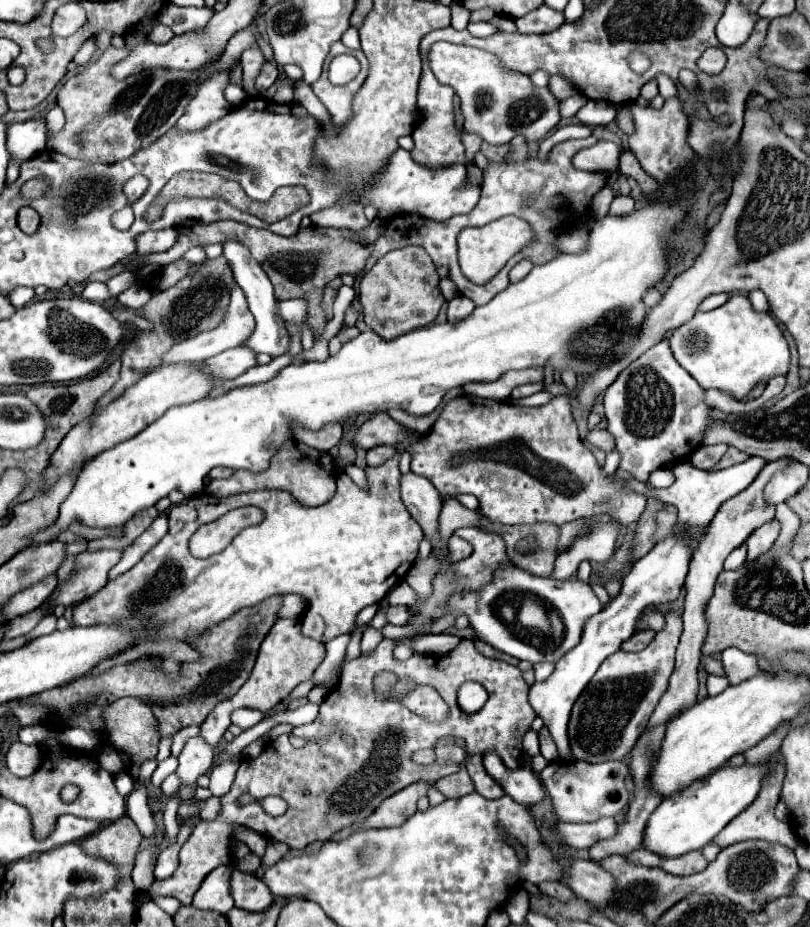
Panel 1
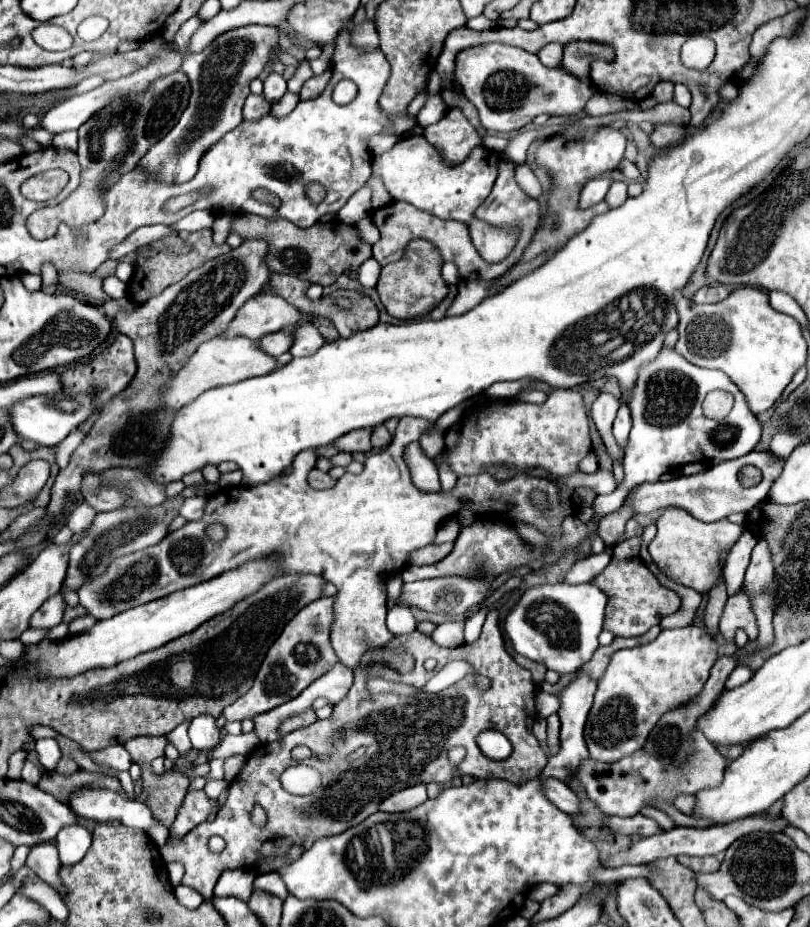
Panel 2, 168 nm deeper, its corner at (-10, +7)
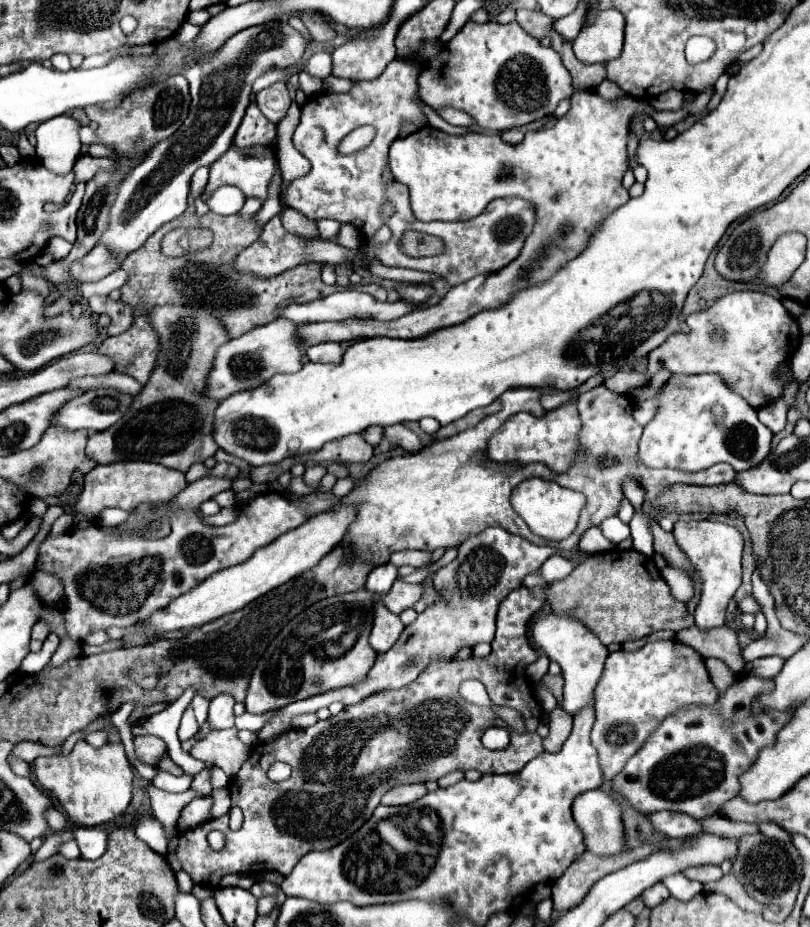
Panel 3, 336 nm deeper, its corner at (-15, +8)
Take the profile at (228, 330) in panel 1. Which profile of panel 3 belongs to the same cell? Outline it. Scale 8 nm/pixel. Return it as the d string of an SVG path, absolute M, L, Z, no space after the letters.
M346 290L346 292L336 292L332 296L326 296L322 300L314 300L308 304L290 304L284 312L282 318L294 320L298 324L310 324L310 322L324 322L324 320L348 320L348 318L374 318L374 320L396 320L404 314L410 314L416 310L414 304L408 302L380 302L364 292L358 290Z

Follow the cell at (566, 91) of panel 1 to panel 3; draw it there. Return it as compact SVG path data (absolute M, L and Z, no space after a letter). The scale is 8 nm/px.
M604 10L592 16L574 40L574 54L584 64L610 62L620 56L624 46L624 16Z

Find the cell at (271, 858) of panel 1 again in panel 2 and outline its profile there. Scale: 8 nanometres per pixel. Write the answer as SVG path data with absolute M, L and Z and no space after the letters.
M277 871L257 875L253 887L263 889L263 891L267 891L267 893L273 893L273 895L277 895L277 897L281 897L281 899L287 897L287 887L283 885L283 881L281 881L281 877L279 877Z

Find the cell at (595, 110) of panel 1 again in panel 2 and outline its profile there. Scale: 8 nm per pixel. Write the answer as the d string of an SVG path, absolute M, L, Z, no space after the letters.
M485 43L459 51L455 79L461 83L463 95L477 107L481 125L497 133L517 131L541 113L579 115L587 99L595 93L589 81L575 79L563 69L547 69L537 55L503 43Z

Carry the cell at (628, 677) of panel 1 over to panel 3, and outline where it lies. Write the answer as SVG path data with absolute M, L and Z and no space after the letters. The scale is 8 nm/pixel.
M678 640L648 642L638 652L612 652L596 688L596 722L592 728L592 744L600 754L604 778L612 780L624 768L664 716L688 704L714 704L716 700L718 690L708 676L704 658Z

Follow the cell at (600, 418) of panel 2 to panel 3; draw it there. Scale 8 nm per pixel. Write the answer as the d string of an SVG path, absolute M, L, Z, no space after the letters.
M626 479L623 484L626 498L631 502L636 510L641 509L644 502L644 491L638 486L635 480Z

